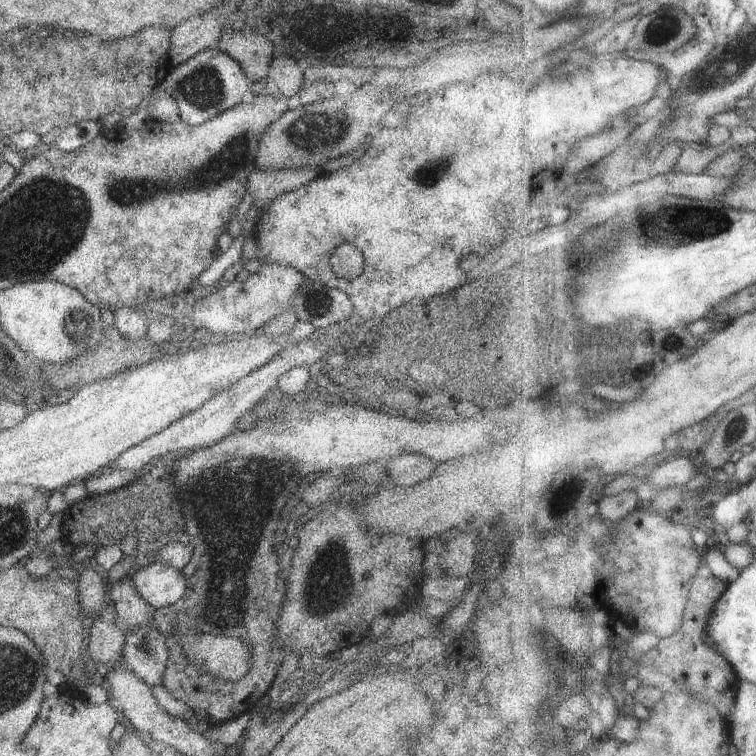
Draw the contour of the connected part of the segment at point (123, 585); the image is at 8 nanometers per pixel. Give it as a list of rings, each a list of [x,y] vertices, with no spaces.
[[[129,574],[121,580],[108,583],[108,594],[114,605],[114,614],[126,633],[146,626],[155,611],[155,608],[136,592],[131,578],[132,575]]]

